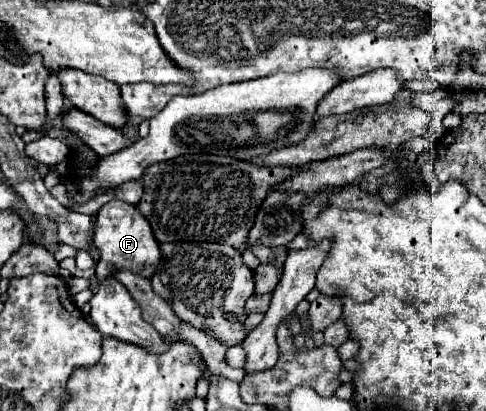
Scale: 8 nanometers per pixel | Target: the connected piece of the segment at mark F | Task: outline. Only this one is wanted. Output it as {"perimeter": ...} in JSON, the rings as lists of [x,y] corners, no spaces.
{"perimeter":[[[111,200],[99,210],[93,242],[97,248],[101,248],[101,258],[95,268],[99,280],[111,276],[113,268],[127,268],[143,278],[151,278],[161,258],[159,242],[155,240],[149,222],[145,220],[145,216],[141,216],[141,212],[137,212],[135,204],[129,204],[125,200]]]}

